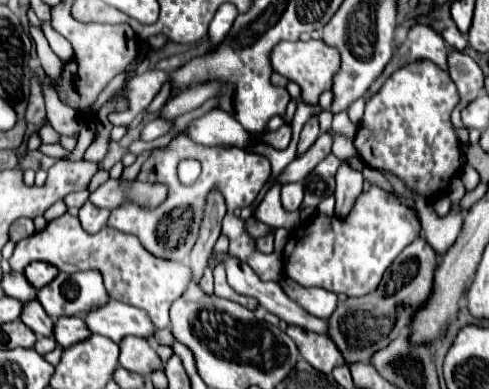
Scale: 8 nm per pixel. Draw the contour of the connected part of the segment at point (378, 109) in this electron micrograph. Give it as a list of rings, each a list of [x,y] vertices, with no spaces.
[[[431,60],[407,64],[367,100],[365,116],[353,142],[355,150],[369,168],[397,176],[413,194],[435,202],[441,194],[447,194],[451,180],[459,178],[463,168],[461,140],[451,122],[451,112],[459,102],[457,84],[437,64]]]

